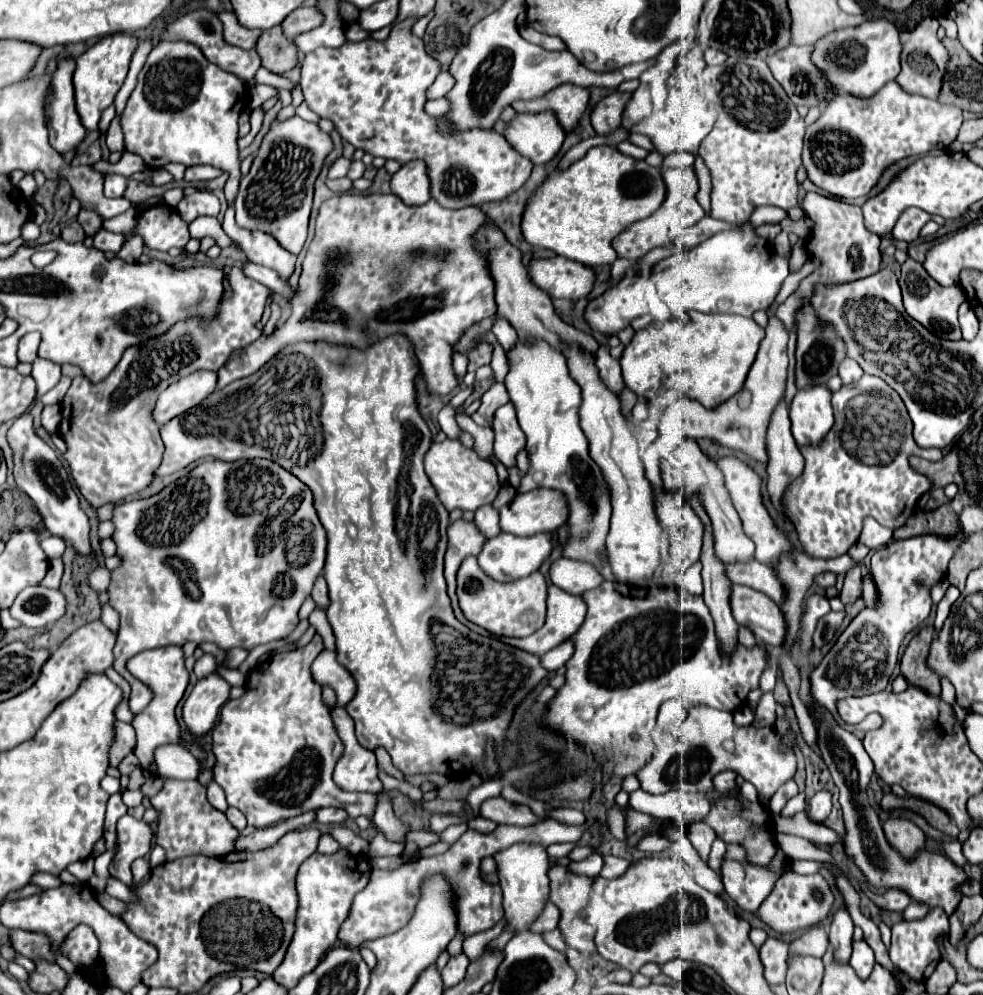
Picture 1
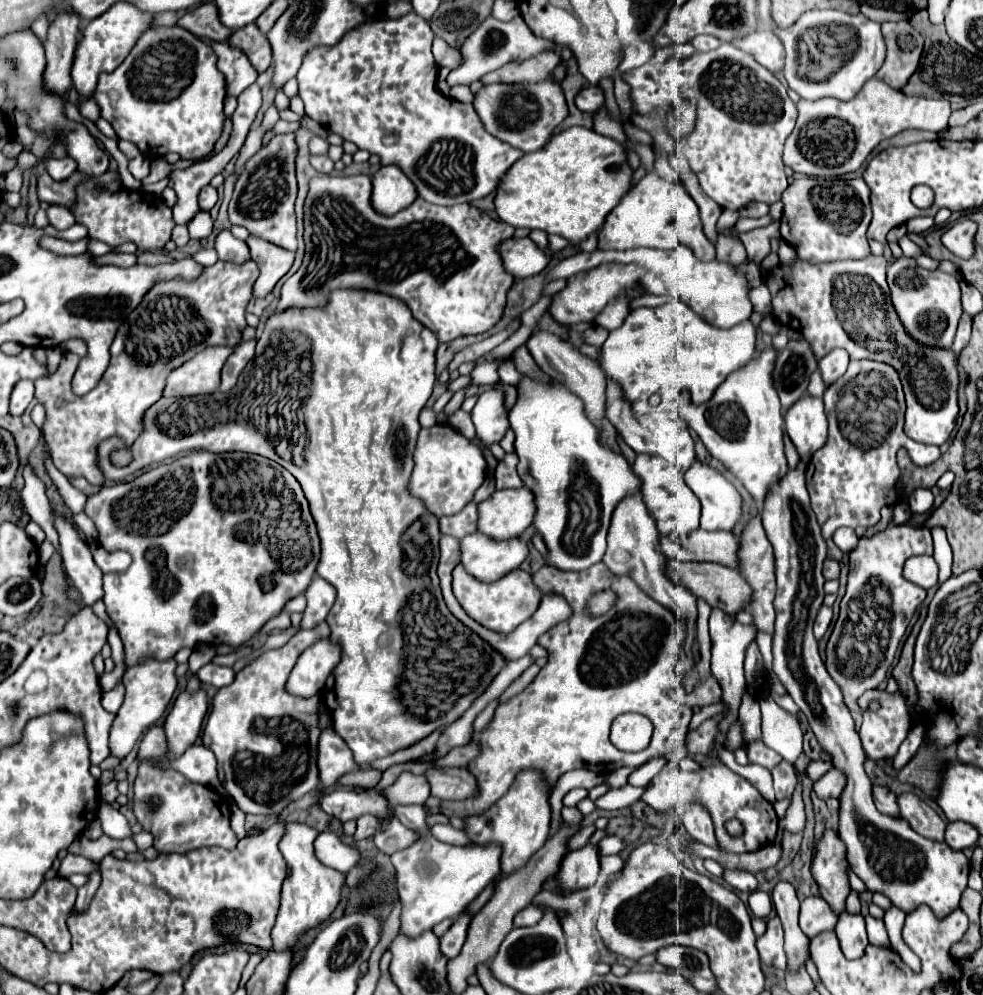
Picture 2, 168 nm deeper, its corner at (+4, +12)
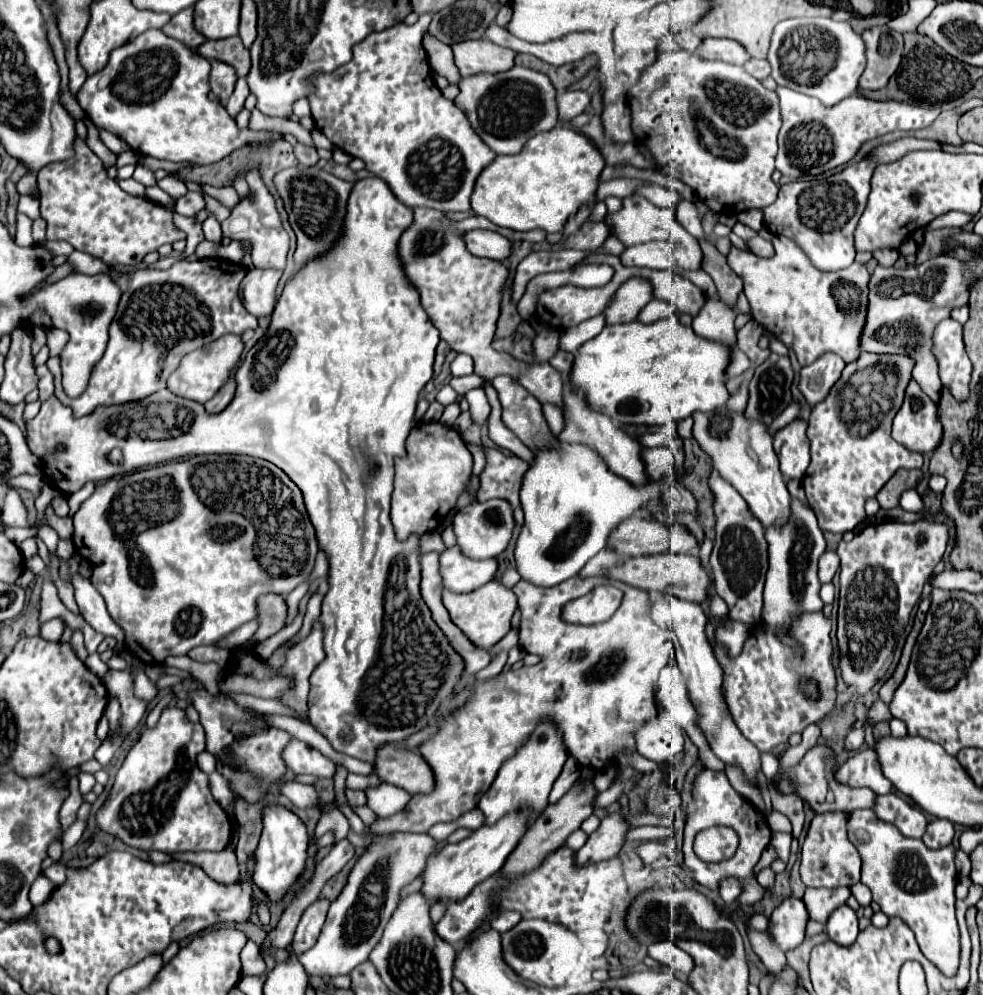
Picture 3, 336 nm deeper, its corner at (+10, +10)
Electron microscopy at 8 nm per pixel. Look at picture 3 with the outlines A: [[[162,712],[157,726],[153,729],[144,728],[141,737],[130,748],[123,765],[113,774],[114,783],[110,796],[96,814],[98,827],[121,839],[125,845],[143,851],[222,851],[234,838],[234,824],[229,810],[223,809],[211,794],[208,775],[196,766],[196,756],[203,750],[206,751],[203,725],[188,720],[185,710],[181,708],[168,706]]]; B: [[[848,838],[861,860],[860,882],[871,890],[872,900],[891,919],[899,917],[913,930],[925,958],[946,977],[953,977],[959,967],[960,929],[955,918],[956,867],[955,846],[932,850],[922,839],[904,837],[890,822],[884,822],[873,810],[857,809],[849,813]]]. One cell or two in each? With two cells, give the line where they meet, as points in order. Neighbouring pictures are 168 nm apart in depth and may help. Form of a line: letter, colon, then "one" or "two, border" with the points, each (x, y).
A: one
B: one

